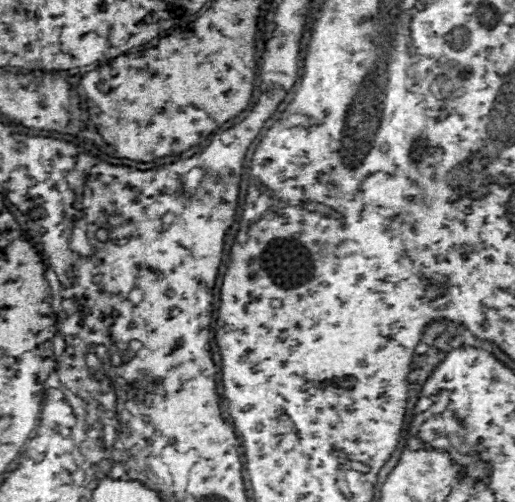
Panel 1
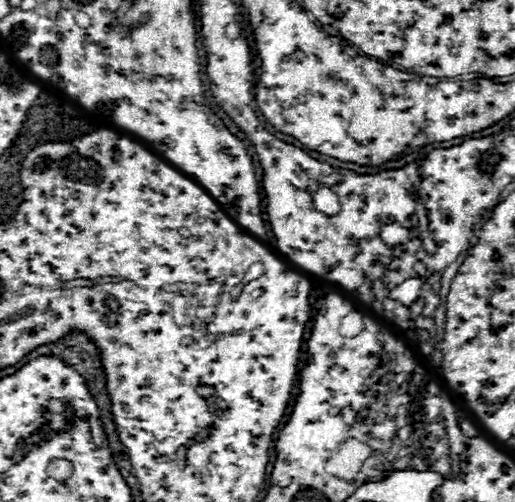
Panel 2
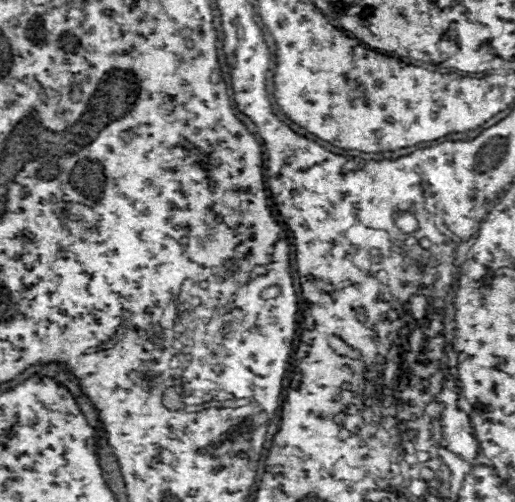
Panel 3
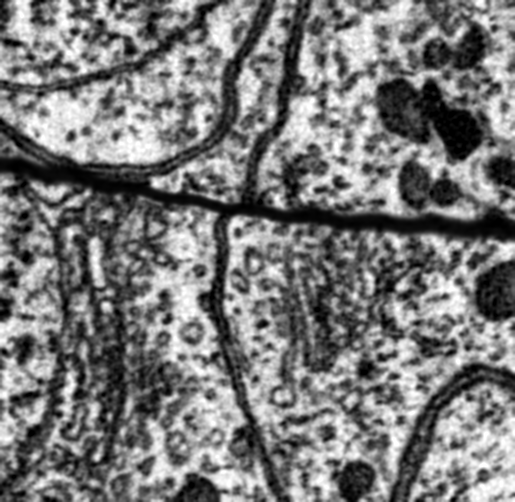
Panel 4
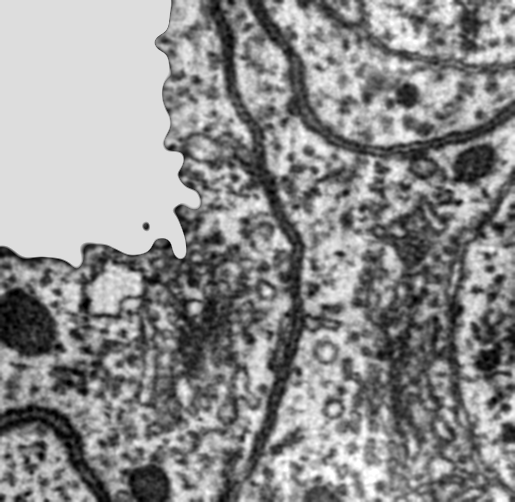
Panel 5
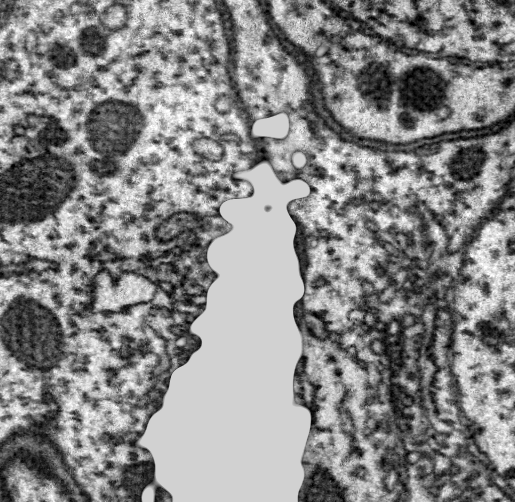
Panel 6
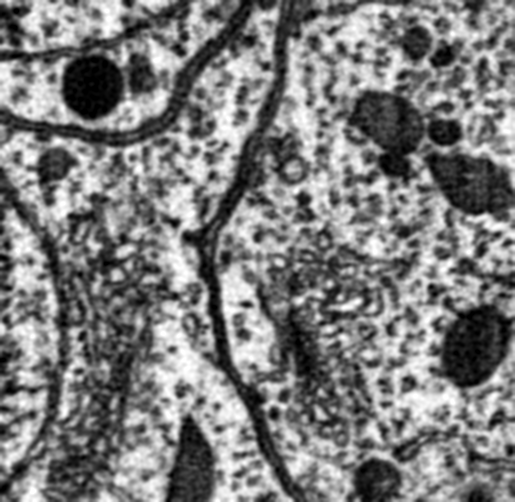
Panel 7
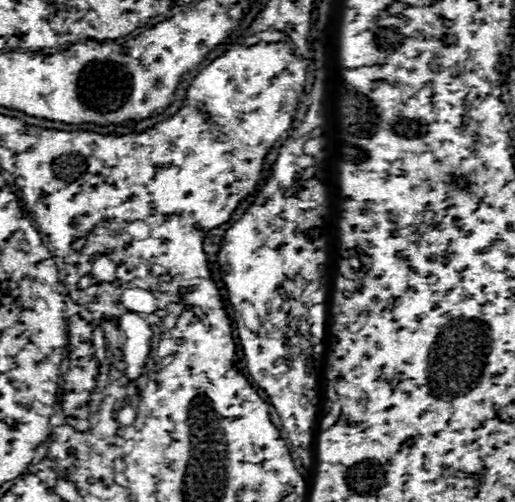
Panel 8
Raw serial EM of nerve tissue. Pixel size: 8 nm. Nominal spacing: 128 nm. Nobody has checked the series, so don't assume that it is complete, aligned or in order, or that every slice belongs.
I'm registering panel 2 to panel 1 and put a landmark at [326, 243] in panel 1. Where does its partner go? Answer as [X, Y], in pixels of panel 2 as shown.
[195, 235]

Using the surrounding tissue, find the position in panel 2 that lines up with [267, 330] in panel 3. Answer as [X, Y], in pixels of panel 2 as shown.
[278, 317]

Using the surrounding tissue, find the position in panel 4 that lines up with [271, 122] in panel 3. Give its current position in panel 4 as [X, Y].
[241, 139]

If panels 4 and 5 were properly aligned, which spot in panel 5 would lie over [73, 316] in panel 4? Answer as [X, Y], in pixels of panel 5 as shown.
[442, 330]

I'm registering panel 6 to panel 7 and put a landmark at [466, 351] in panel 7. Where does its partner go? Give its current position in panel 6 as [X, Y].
[48, 351]

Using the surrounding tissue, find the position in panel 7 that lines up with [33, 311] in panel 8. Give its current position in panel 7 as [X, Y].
[30, 311]

